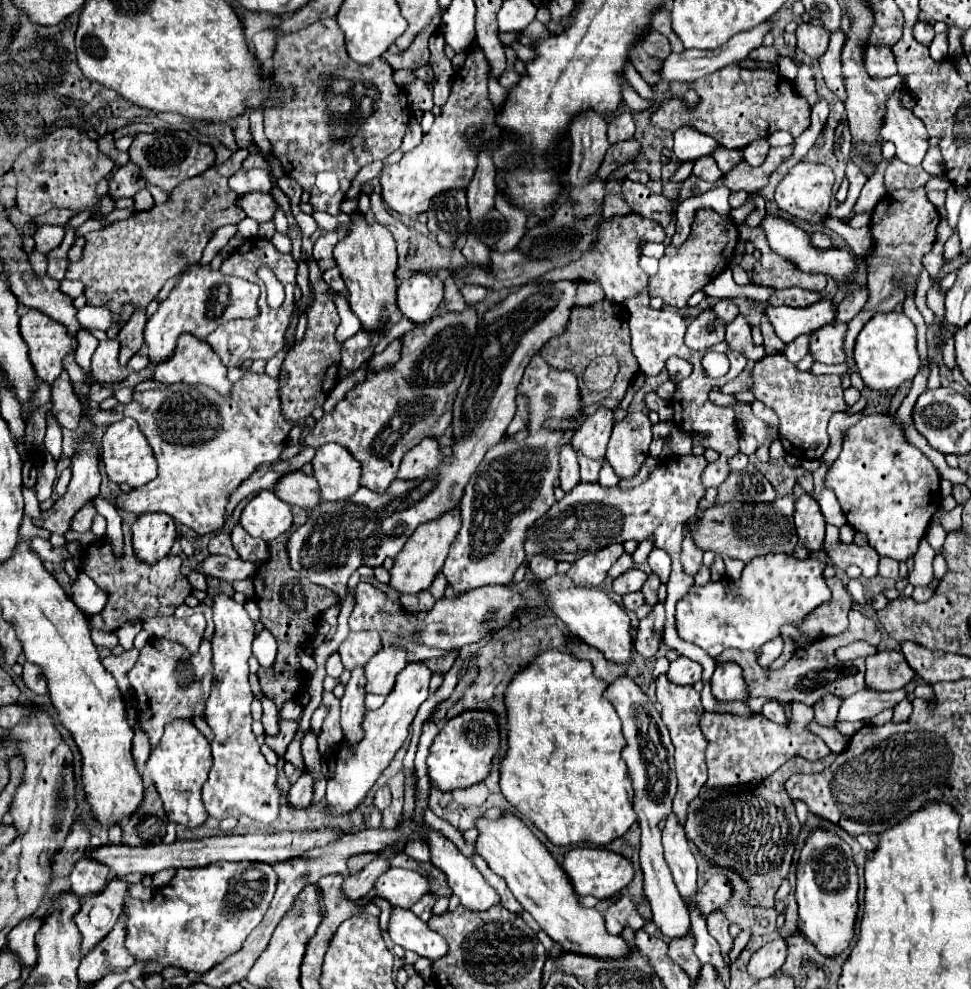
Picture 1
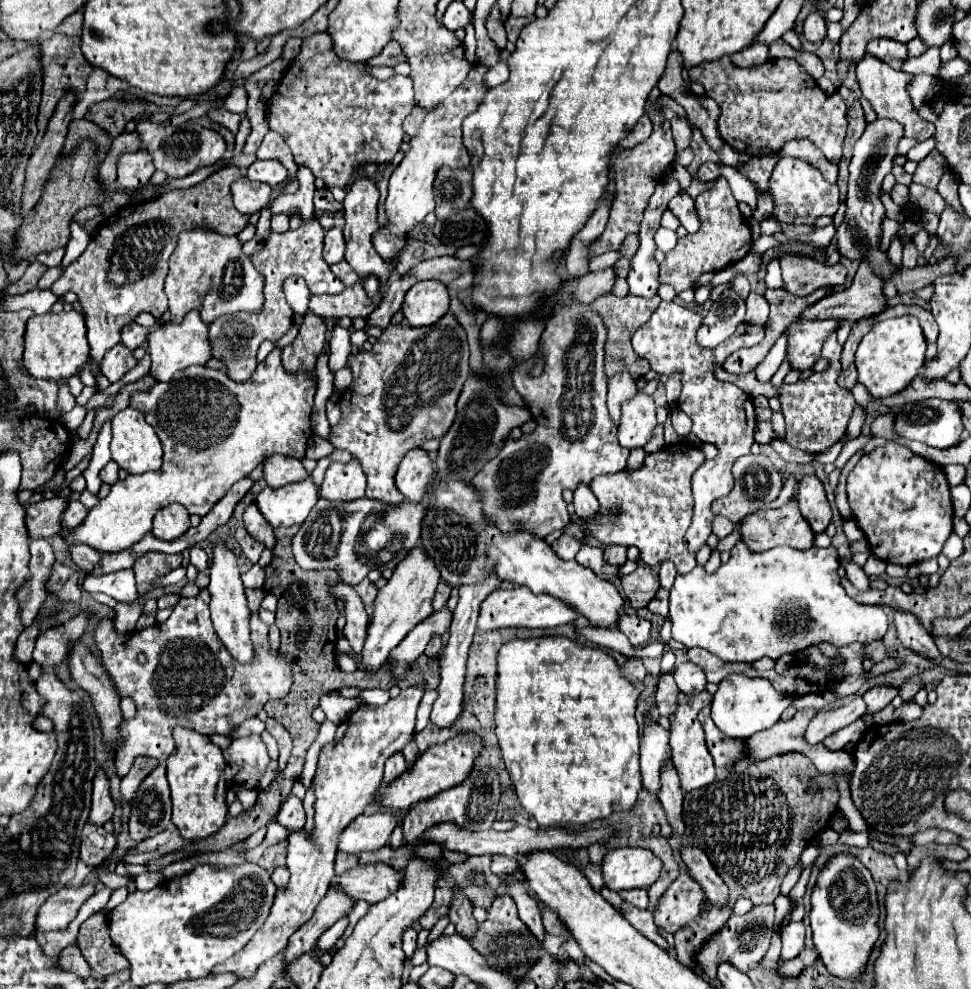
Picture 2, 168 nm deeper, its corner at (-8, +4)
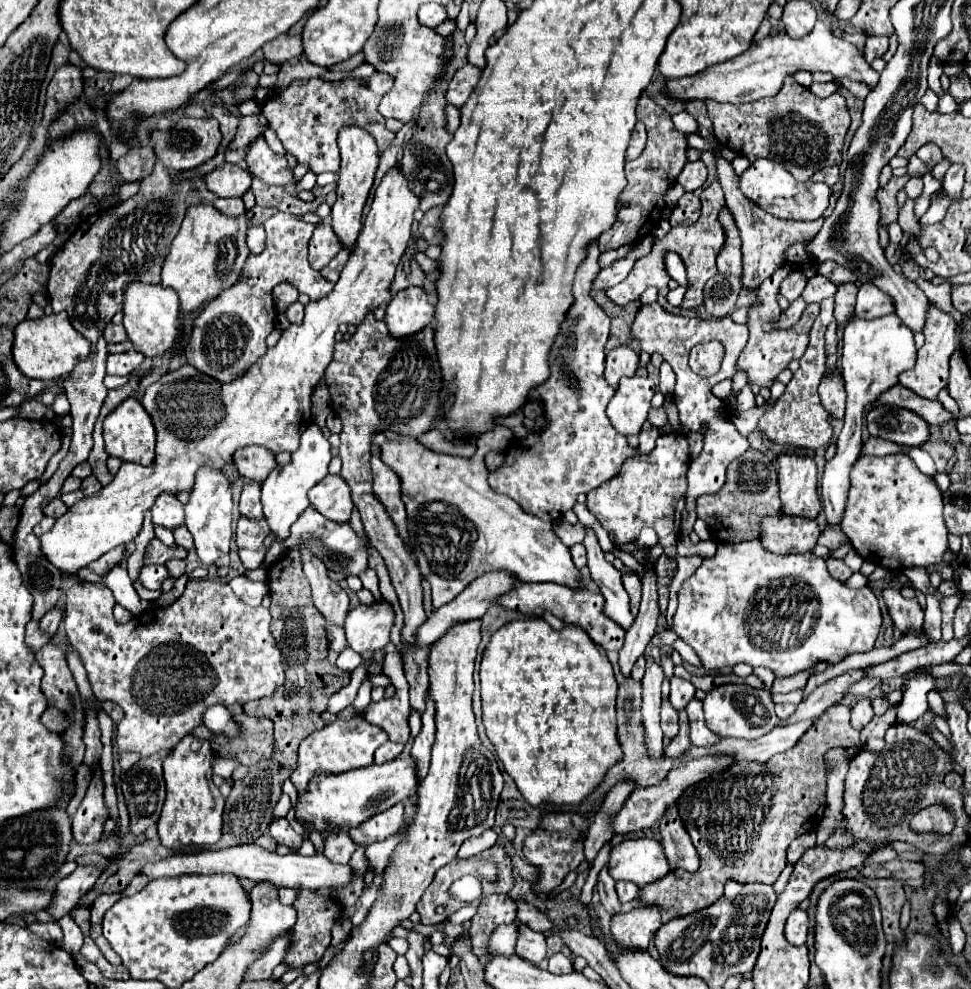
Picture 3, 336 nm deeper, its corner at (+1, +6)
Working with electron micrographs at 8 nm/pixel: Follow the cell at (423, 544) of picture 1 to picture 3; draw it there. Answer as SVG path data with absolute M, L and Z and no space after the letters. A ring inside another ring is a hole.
M377 602L375 606L359 604L349 610L345 618L347 642L355 652L383 650L389 642L389 632L395 620L395 612L387 602Z

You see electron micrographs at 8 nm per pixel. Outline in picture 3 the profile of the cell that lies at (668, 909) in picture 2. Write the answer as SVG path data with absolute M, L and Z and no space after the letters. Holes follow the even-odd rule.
M639 906L627 914L611 918L611 940L623 950L643 950L661 926L659 908Z

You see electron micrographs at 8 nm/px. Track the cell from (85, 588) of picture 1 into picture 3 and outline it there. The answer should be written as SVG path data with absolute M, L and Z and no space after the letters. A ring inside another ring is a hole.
M115 566L107 576L103 576L101 580L103 584L107 584L113 590L113 596L117 600L117 604L121 604L123 608L127 608L131 614L139 616L139 612L145 612L149 608L147 600L141 600L133 588L133 582L127 574L127 570L123 566Z

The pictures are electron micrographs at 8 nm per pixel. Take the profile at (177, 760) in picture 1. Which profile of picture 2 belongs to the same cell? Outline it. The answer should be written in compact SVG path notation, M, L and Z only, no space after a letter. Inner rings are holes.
M176 726L174 732L176 752L168 756L166 770L172 790L172 822L178 826L182 838L198 840L216 834L226 822L226 790L220 784L224 780L224 758L222 750L216 744L210 744L210 738L188 728Z

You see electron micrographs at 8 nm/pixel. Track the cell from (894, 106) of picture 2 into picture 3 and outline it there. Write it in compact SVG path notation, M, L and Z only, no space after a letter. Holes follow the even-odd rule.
M817 22L815 28L803 38L791 38L787 32L779 32L777 36L767 36L761 42L751 44L751 48L727 62L715 64L695 76L687 76L683 80L667 78L667 96L679 102L687 100L717 100L729 104L745 104L755 102L767 96L775 96L785 76L793 76L797 70L807 72L831 72L835 78L849 76L851 80L867 82L871 88L879 82L879 72L875 72L859 54L859 50L837 36L833 36L831 26L827 22Z

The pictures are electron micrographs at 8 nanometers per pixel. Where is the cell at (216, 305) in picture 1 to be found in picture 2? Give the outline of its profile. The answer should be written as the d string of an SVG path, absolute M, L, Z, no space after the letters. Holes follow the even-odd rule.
M188 230L178 236L178 246L170 256L166 296L172 324L180 324L190 310L198 310L204 324L210 324L220 316L236 312L260 314L264 308L264 276L252 266L252 262L248 262L248 256L242 252L242 242L236 236L216 236L208 230Z

